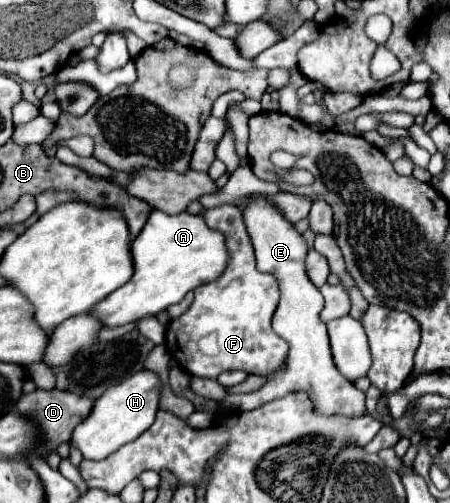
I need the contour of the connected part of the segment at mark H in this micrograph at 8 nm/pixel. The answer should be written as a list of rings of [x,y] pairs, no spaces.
[[[140,370],[134,376],[122,380],[114,388],[108,388],[96,402],[90,414],[74,428],[70,444],[76,446],[86,460],[104,460],[120,446],[138,438],[144,430],[148,430],[158,412],[160,398],[160,380],[154,372]]]

